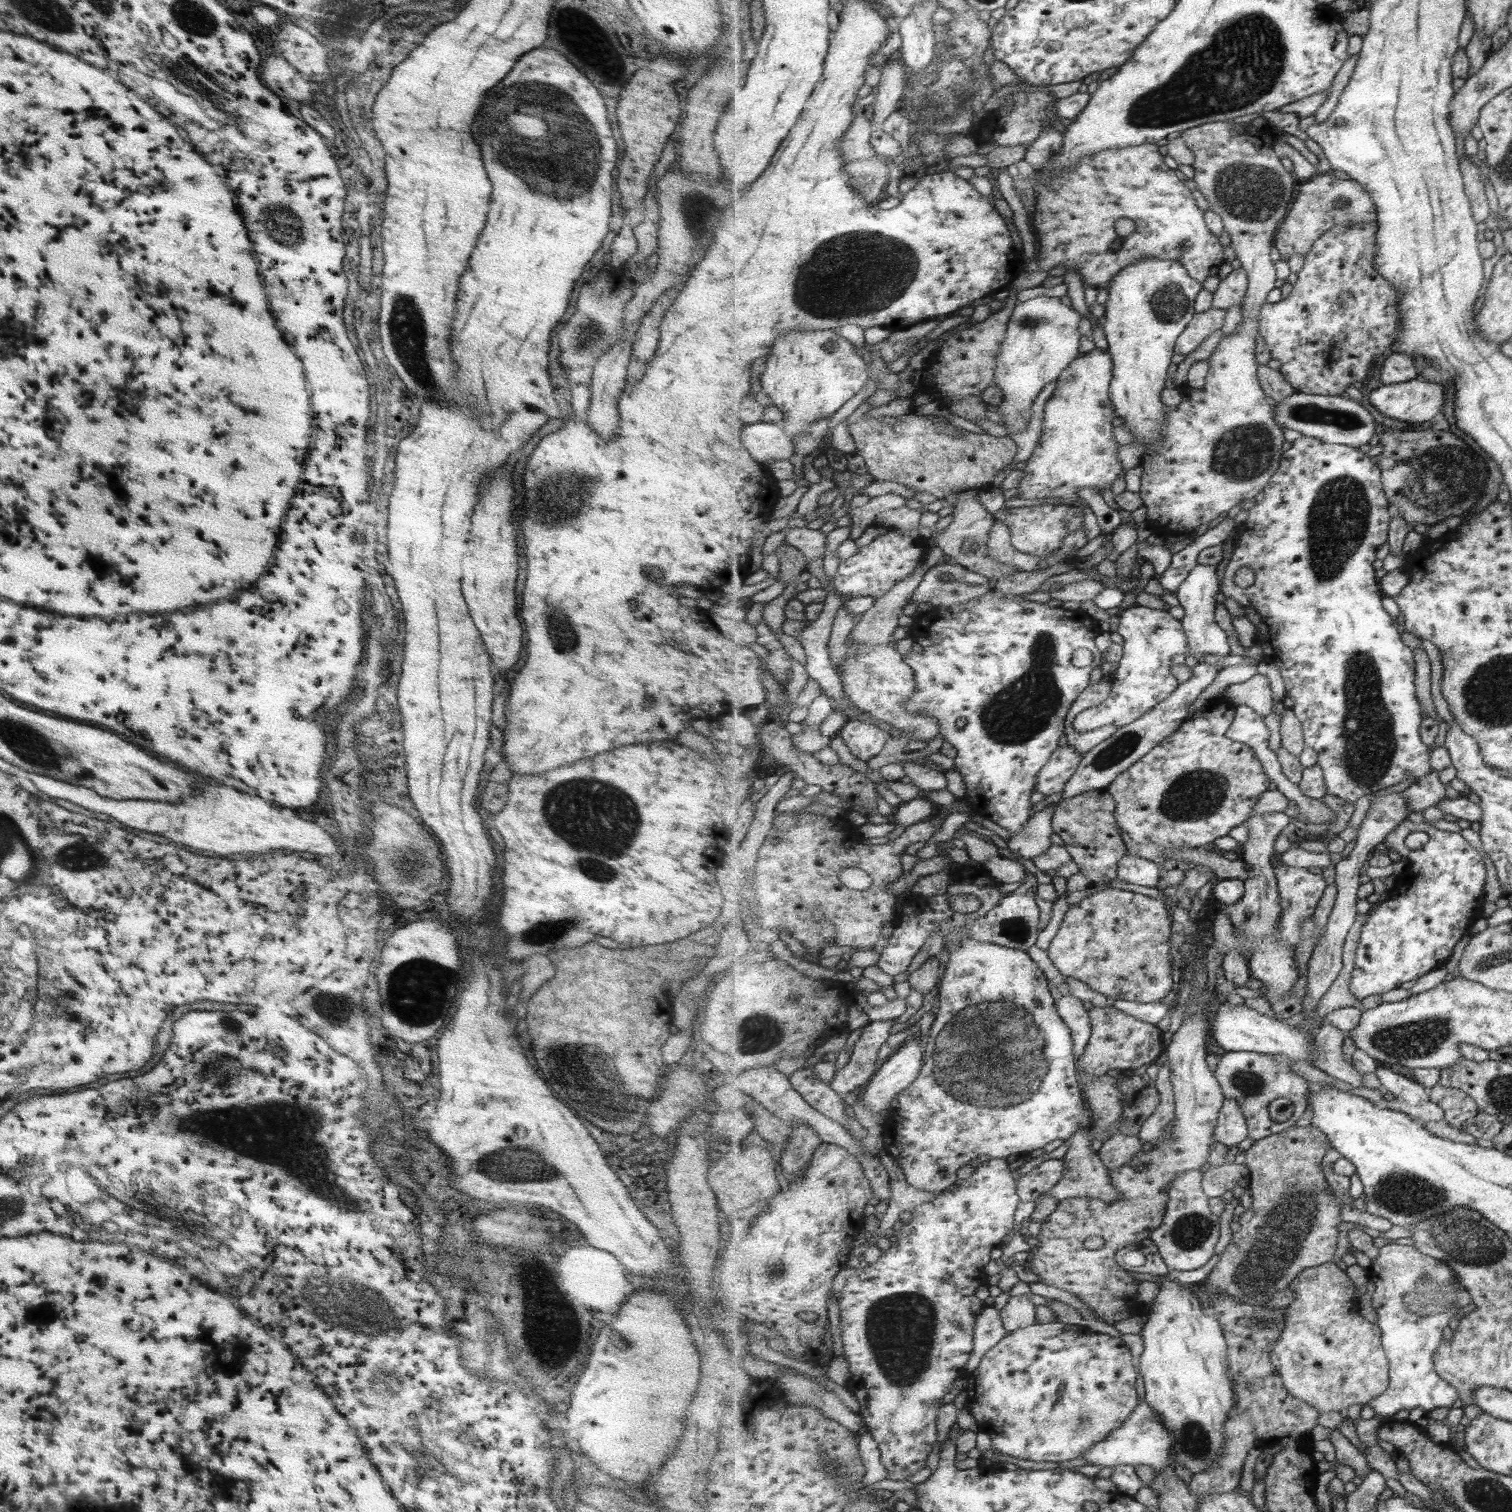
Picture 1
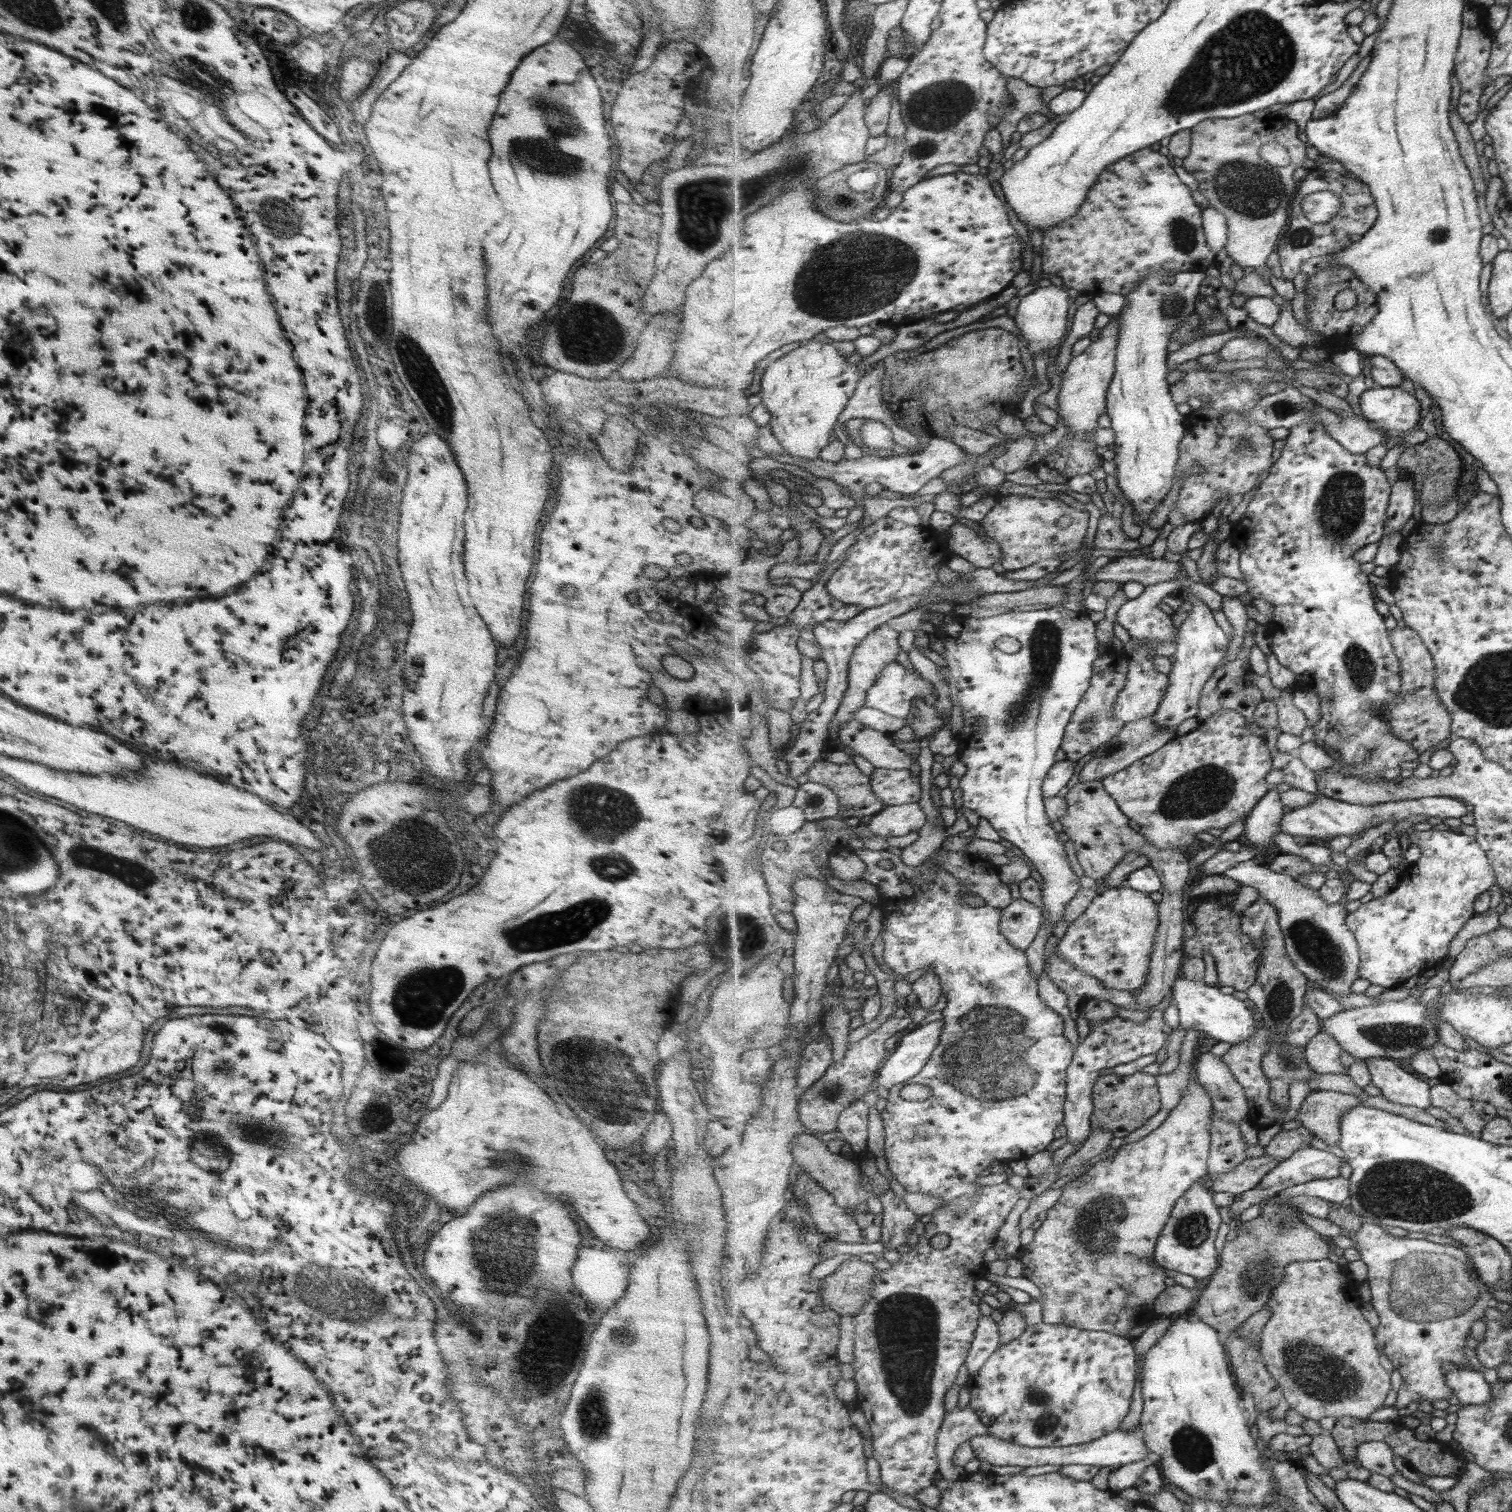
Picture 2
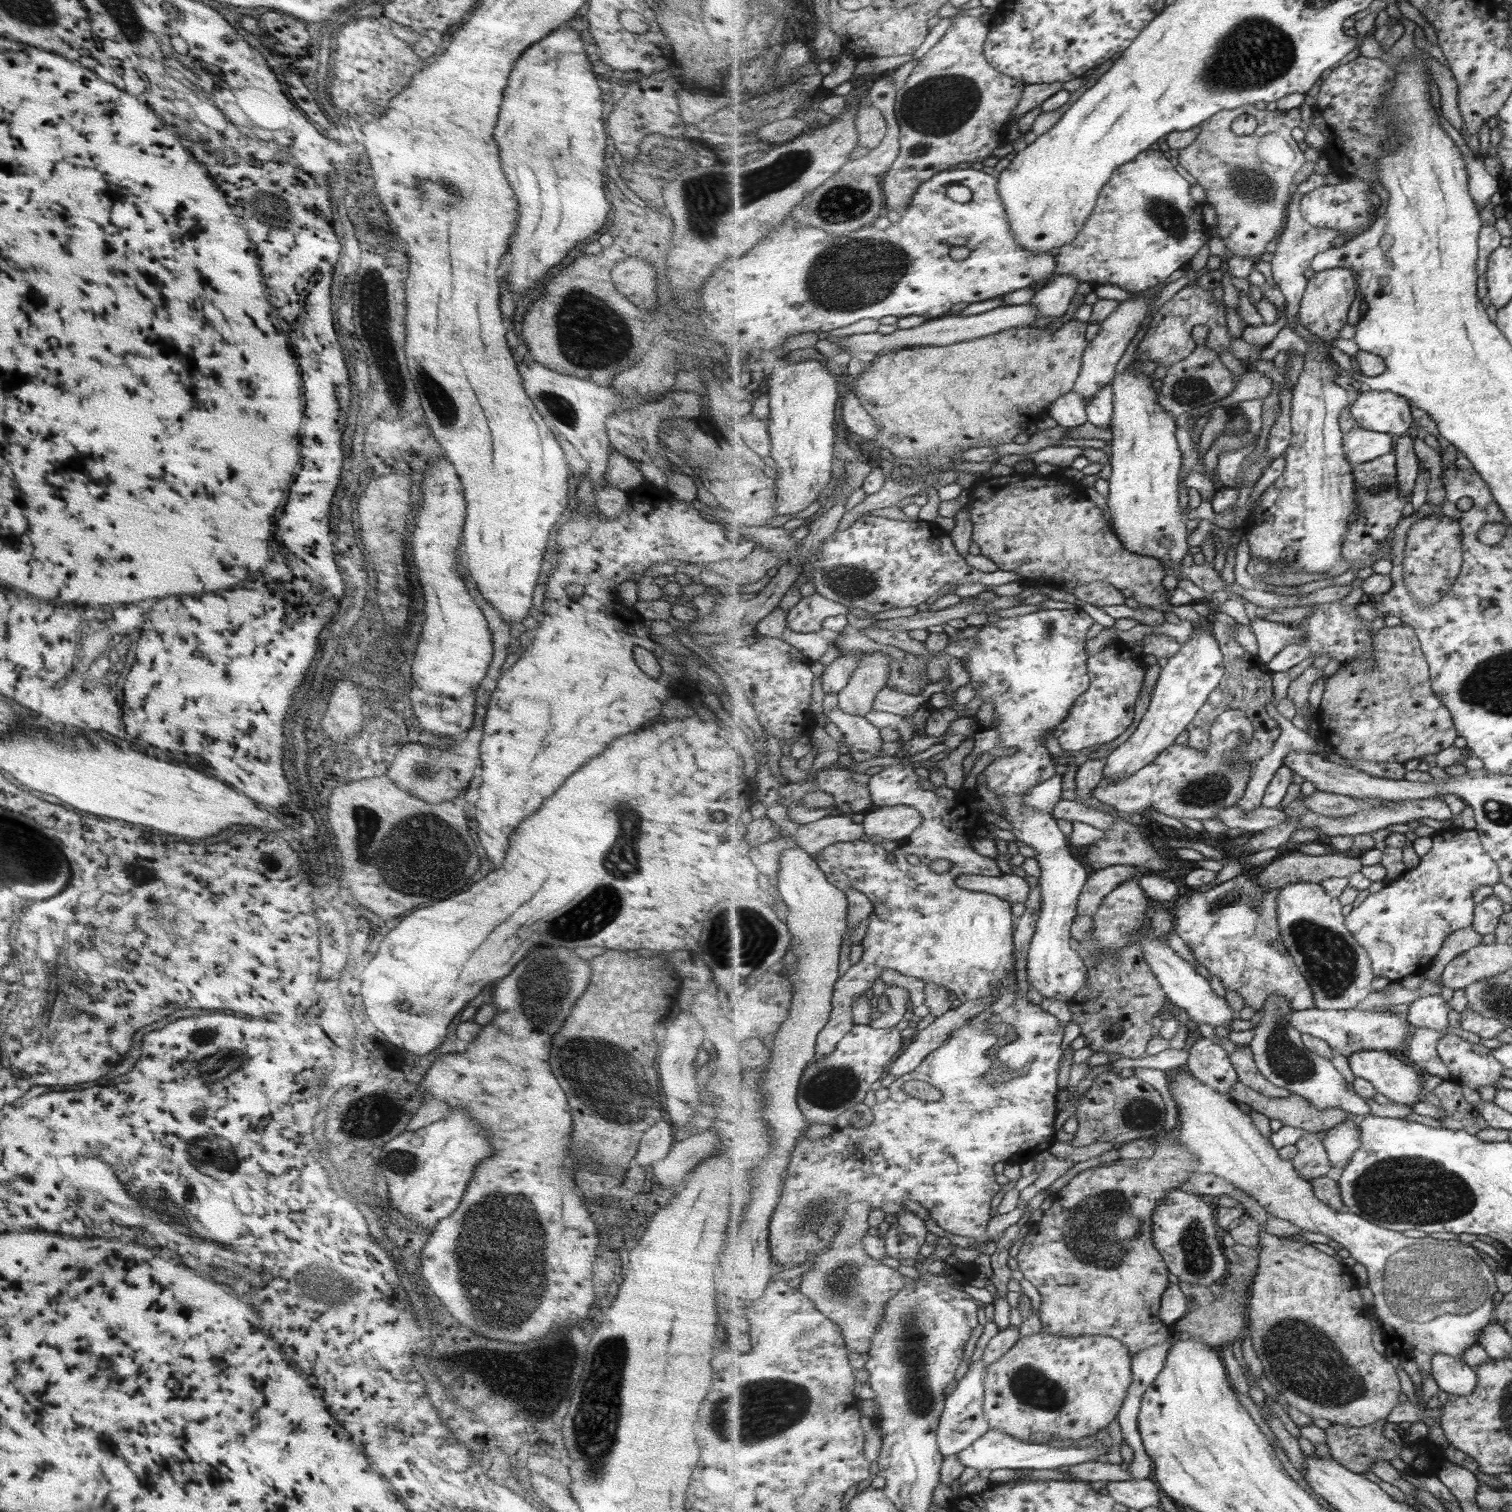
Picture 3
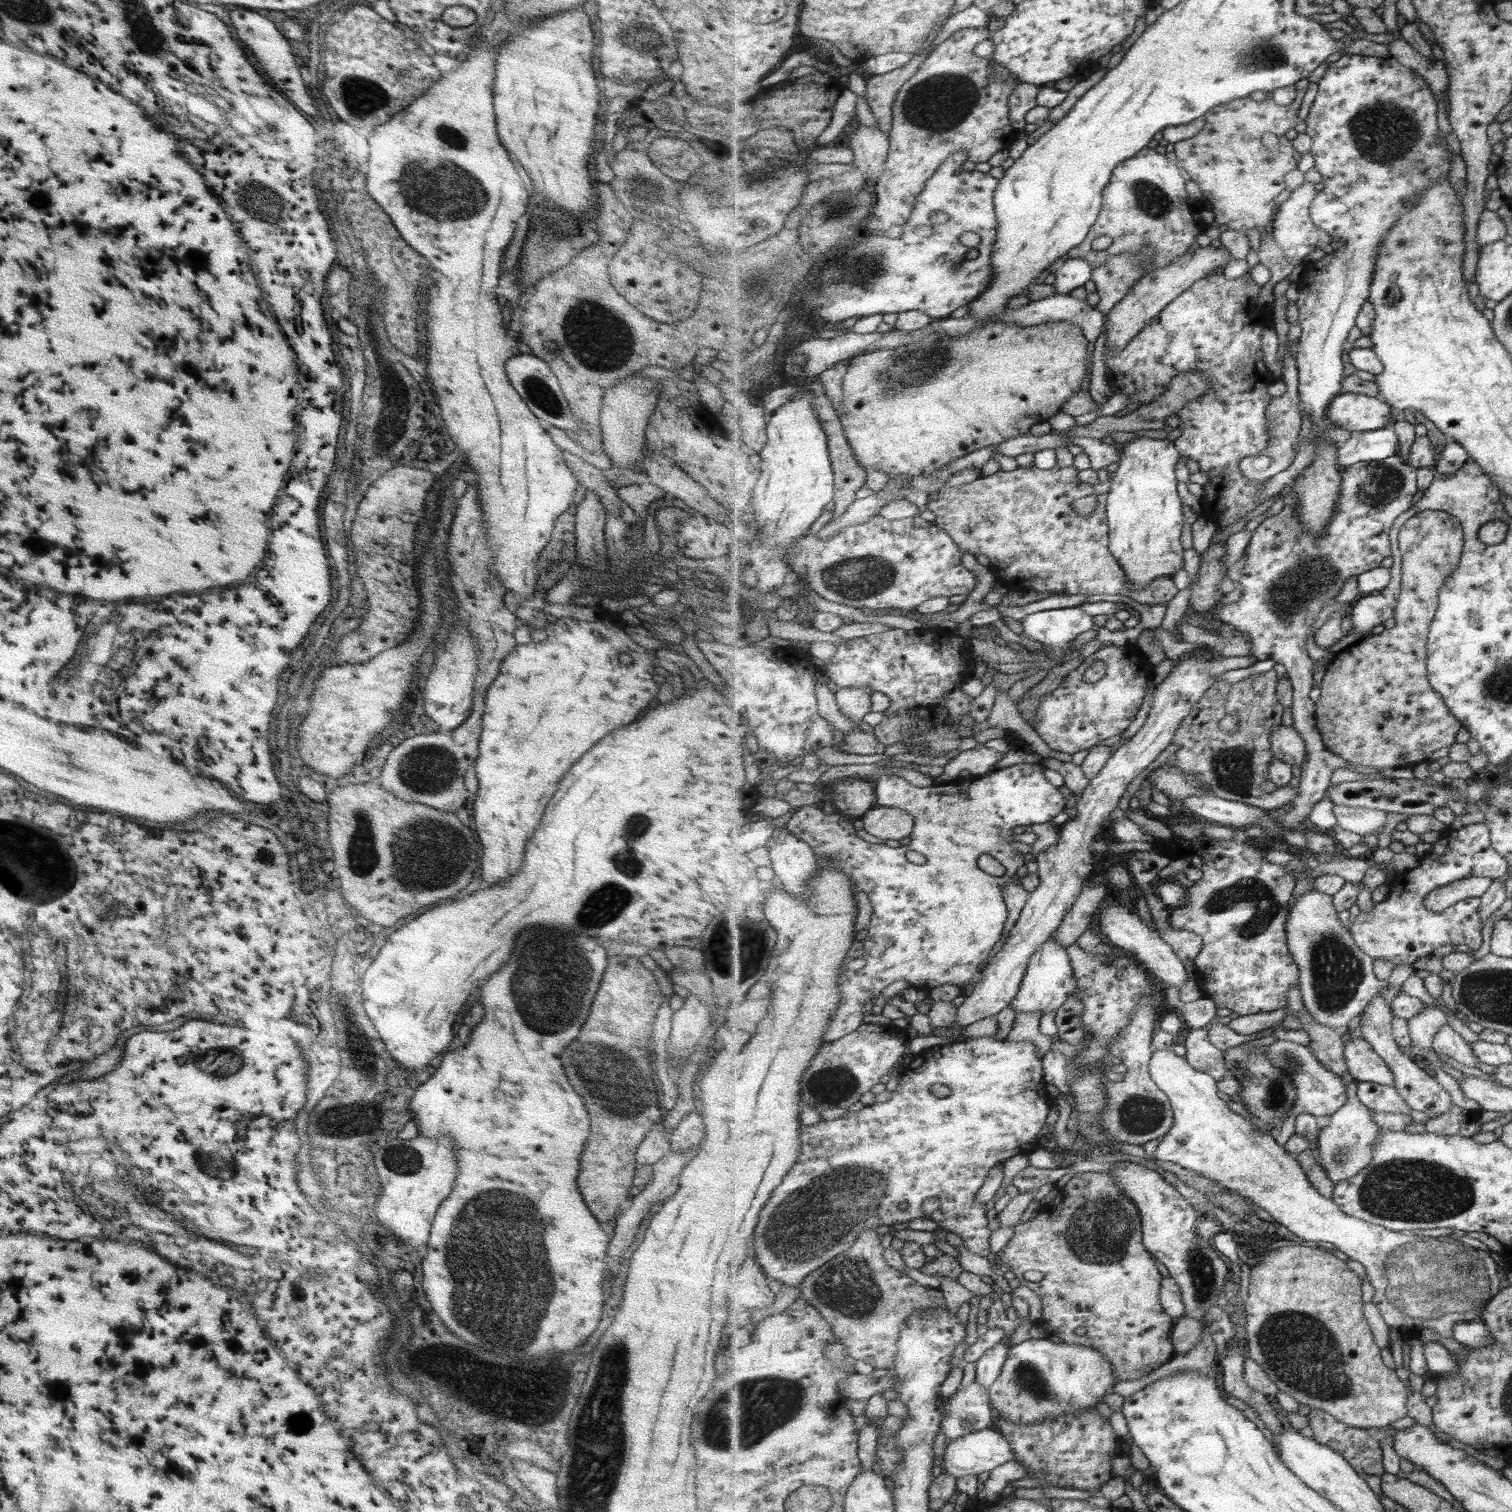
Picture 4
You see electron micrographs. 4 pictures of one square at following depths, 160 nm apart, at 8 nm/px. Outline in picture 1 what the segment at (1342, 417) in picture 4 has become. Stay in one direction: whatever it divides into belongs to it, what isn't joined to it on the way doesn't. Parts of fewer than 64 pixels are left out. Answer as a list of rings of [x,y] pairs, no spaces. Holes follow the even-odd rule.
[[[1419,377],[1419,379],[1405,383],[1381,385],[1368,394],[1368,400],[1376,410],[1389,418],[1411,423],[1413,427],[1417,427],[1418,424],[1427,426],[1431,418],[1435,418],[1439,412],[1443,412],[1445,388],[1443,388],[1443,384]]]

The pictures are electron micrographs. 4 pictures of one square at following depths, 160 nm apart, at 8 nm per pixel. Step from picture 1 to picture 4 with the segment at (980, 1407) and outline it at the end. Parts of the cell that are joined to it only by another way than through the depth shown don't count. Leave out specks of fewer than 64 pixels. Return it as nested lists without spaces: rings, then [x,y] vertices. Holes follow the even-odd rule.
[[[1030,1338],[1011,1346],[1002,1373],[990,1386],[989,1392],[998,1416],[1028,1425],[1095,1409],[1097,1402],[1103,1402],[1107,1394],[1113,1394],[1113,1386],[1119,1381],[1114,1364],[1097,1348],[1064,1341],[1053,1343],[1048,1338]]]

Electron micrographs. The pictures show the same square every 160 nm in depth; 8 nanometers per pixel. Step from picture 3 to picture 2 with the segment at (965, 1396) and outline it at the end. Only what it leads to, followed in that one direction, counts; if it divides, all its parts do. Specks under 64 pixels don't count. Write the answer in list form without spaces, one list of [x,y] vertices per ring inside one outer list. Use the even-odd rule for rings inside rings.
[[[982,1316],[977,1320],[976,1335],[966,1358],[966,1368],[970,1375],[975,1376],[989,1357],[1000,1347],[1000,1324],[993,1318]],[[970,1405],[957,1407],[946,1413],[942,1427],[938,1432],[937,1459],[939,1473],[946,1481],[961,1480],[967,1473],[964,1467],[957,1467],[952,1458],[963,1442],[970,1441],[974,1436],[989,1435],[990,1430]]]

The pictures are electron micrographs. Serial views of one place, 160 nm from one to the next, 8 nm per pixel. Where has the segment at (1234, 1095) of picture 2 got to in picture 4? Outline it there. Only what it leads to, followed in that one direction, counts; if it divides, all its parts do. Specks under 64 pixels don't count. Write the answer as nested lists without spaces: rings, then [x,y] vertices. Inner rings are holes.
[[[1206,1028],[1192,1029],[1186,1037],[1187,1061],[1201,1072],[1210,1073],[1218,1081],[1231,1074],[1225,1063],[1225,1051],[1211,1043]]]

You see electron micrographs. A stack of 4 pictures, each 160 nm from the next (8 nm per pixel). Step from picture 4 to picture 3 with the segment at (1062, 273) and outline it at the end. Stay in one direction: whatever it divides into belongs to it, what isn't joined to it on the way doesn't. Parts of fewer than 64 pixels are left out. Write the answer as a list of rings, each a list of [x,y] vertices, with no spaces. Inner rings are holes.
[[[1056,275],[1053,279],[1043,284],[1036,292],[1030,305],[1035,305],[1040,310],[1040,317],[1057,318],[1069,310],[1081,280],[1072,275]]]

